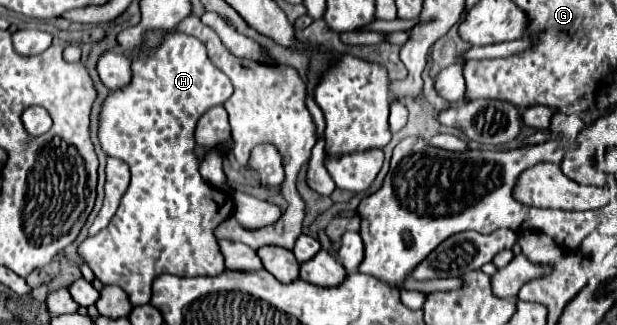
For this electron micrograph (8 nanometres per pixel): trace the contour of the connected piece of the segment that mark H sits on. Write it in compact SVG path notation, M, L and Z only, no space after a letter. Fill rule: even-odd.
M178 31L166 33L156 53L150 57L136 57L132 61L132 71L132 83L124 89L112 91L104 101L100 115L100 145L106 155L118 157L130 165L130 187L124 193L110 225L98 235L88 237L80 245L80 255L104 285L122 287L130 303L136 307L150 301L152 281L160 273L172 273L178 277L212 277L224 271L224 259L220 255L214 229L232 215L234 203L230 193L204 183L198 173L198 159L194 155L194 129L198 119L210 107L222 105L232 95L228 77L212 65L206 47L200 45L196 37ZM218 199L224 199L224 203L218 205Z

